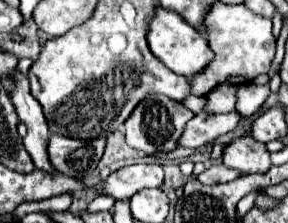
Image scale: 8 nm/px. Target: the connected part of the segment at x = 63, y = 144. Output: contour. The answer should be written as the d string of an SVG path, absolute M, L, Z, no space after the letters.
M52 134L48 140L50 164L60 174L66 174L72 178L82 178L90 170L94 170L98 160L102 158L104 140L106 138L84 142L84 140L74 140L74 138L64 138L64 136Z

